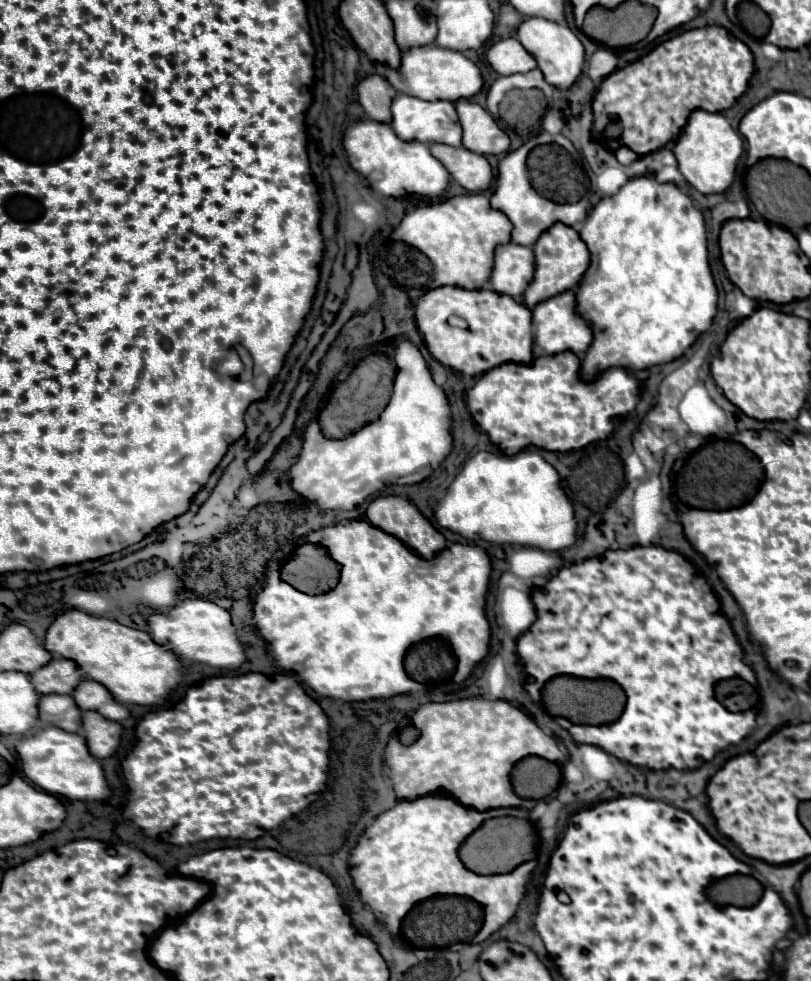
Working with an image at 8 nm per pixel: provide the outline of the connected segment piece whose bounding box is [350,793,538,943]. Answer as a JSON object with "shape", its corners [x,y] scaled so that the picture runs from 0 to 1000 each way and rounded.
{"shape":[[[552,808],[493,817],[488,823],[466,831],[432,872],[432,892],[446,918],[459,925],[461,933],[473,939],[483,951],[491,951],[496,937],[515,918],[525,918],[535,912],[575,912],[597,925],[597,943],[582,957],[582,961],[594,961],[636,931],[649,910],[651,894],[663,882],[661,878],[651,878],[631,890],[607,894],[572,886],[565,874],[567,861],[577,849],[584,849],[599,835],[599,827],[572,823]]]}

